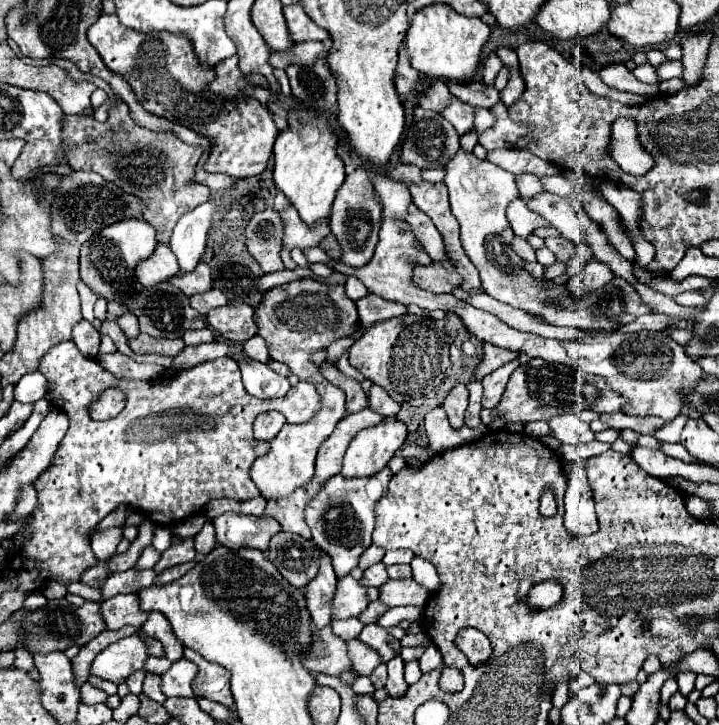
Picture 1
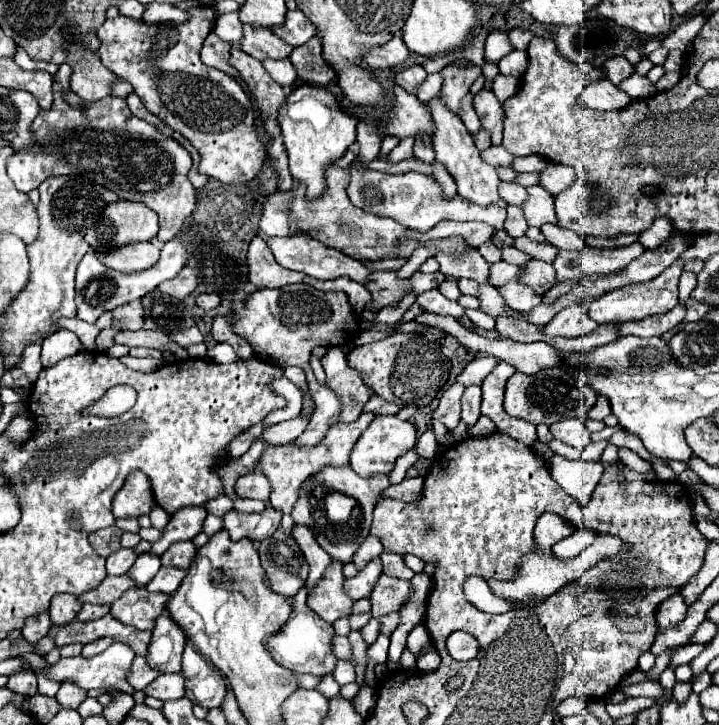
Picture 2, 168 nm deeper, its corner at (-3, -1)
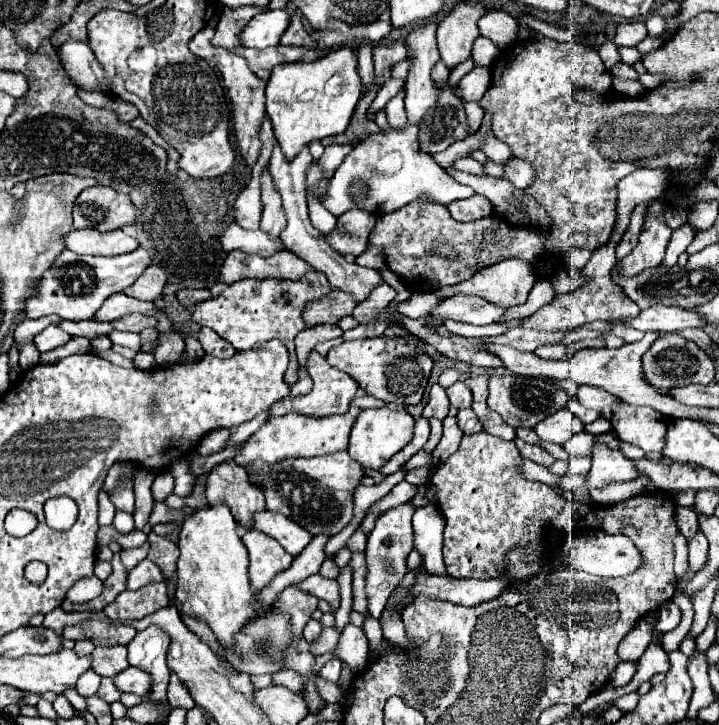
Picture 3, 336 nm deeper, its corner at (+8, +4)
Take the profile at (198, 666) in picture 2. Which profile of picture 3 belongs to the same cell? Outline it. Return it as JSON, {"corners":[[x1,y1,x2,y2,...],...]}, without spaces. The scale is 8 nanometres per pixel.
{"corners":[[176,673,170,675,170,685,168,685,168,703,172,707,184,707,184,709,192,709,196,703,190,695,190,691,186,689,186,685,178,679]]}

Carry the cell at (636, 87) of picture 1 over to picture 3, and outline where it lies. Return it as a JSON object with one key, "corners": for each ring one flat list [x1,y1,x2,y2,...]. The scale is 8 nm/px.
{"corners":[[606,41,606,43,598,49,598,53,600,53,600,59,602,59,602,63,604,63,606,69,612,69,616,63,620,63,618,47,616,47,612,41]]}

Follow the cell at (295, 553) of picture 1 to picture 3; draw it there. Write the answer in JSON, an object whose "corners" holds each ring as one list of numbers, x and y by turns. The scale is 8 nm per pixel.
{"corners":[[250,529,242,537,246,549,250,551,250,583,256,587,256,591,264,589,278,573,286,571,294,557,286,553,286,549,270,535,260,533,256,529]]}

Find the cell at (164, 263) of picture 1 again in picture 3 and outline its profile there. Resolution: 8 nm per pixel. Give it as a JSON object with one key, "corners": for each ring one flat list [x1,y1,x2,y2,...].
{"corners":[[92,229,84,231,70,231,64,235,66,247,80,253,80,255,102,255,102,257,114,257,132,253,138,249,138,241,134,237,128,237,124,231,116,229,110,233,100,233]]}

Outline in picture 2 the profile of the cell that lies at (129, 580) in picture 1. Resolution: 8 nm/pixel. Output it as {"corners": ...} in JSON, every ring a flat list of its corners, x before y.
{"corners":[[144,552,137,556,135,564,129,570,129,576,137,582,137,586,145,586,161,568,160,557,155,556,151,552]]}

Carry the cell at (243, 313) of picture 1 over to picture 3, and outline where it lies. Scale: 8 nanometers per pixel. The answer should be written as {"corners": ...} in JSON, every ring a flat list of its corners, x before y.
{"corners":[[202,327,202,329,200,329,198,341,202,343,204,351,206,351,208,355,212,355,212,357,222,357,222,359,226,359,226,357,232,357,232,355,236,353,236,349,234,349,226,339,222,339,216,331,212,331,212,329,208,329,208,327]]}

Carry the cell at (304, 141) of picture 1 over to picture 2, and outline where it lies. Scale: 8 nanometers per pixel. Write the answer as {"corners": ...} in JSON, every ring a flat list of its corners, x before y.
{"corners":[[297,86,279,108,279,128,289,154,291,176,307,184,307,198,317,198,325,190,325,168,331,166,355,142,359,118,345,112,333,92,319,86]]}

